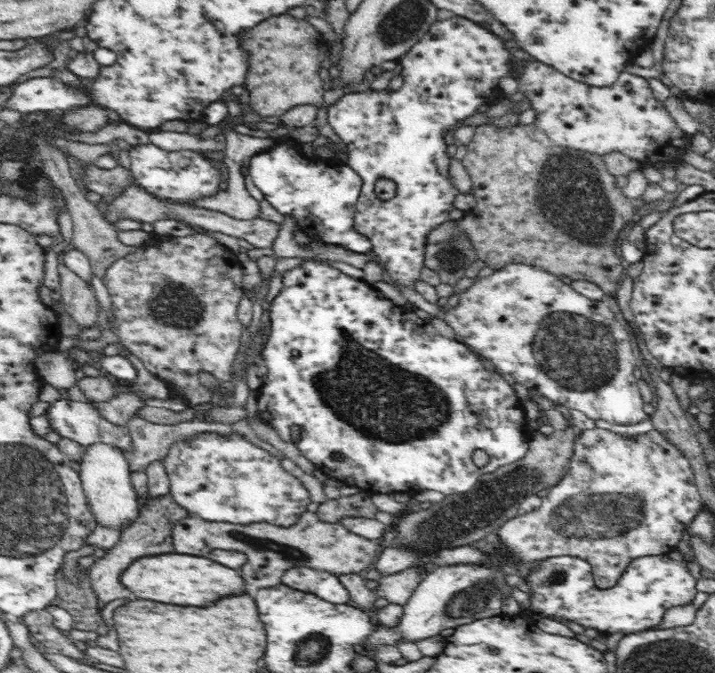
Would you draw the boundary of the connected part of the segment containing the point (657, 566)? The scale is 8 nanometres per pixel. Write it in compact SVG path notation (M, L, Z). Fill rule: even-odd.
M574 555L555 556L545 558L540 561L540 566L531 569L524 581L529 584L530 592L530 611L539 613L544 612L542 616L548 616L550 620L570 620L592 628L600 630L608 635L618 632L618 634L634 634L654 630L658 624L662 624L664 612L674 606L684 606L690 604L698 590L696 589L696 578L692 576L684 562L679 562L669 558L668 555L643 556L634 558L630 566L622 572L622 578L618 584L612 588L596 588L591 564L585 559L576 558Z

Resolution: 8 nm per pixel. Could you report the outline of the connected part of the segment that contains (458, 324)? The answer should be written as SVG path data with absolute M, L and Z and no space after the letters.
M508 263L460 292L455 308L441 313L454 330L454 339L464 343L511 383L520 383L552 402L580 410L592 420L618 424L648 421L643 398L634 376L635 358L630 336L616 320L606 300L590 300L564 284L558 276L528 263Z

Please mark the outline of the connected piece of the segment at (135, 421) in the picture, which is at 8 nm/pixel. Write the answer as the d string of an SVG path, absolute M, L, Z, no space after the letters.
M140 413L130 417L127 424L127 429L130 435L130 443L132 448L130 450L122 450L124 457L128 459L130 463L130 472L136 472L146 468L151 462L162 461L164 456L168 454L168 450L174 444L174 442L180 442L180 440L187 440L194 436L194 434L200 434L200 432L214 432L212 423L202 421L201 416L194 417L191 421L180 422L180 424L167 425L167 424L154 424L146 421L144 417L140 416Z

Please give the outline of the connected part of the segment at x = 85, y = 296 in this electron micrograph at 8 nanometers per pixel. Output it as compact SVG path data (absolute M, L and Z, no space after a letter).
M59 264L60 289L56 296L62 300L65 311L80 327L96 327L98 322L99 303L90 283L82 281L66 265Z

